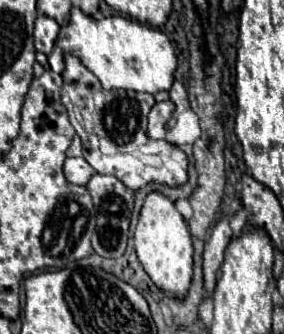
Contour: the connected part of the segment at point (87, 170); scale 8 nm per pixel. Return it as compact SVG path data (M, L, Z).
M83 157L65 159L63 171L65 171L67 181L69 183L75 183L75 185L87 185L87 181L95 175L95 169Z

